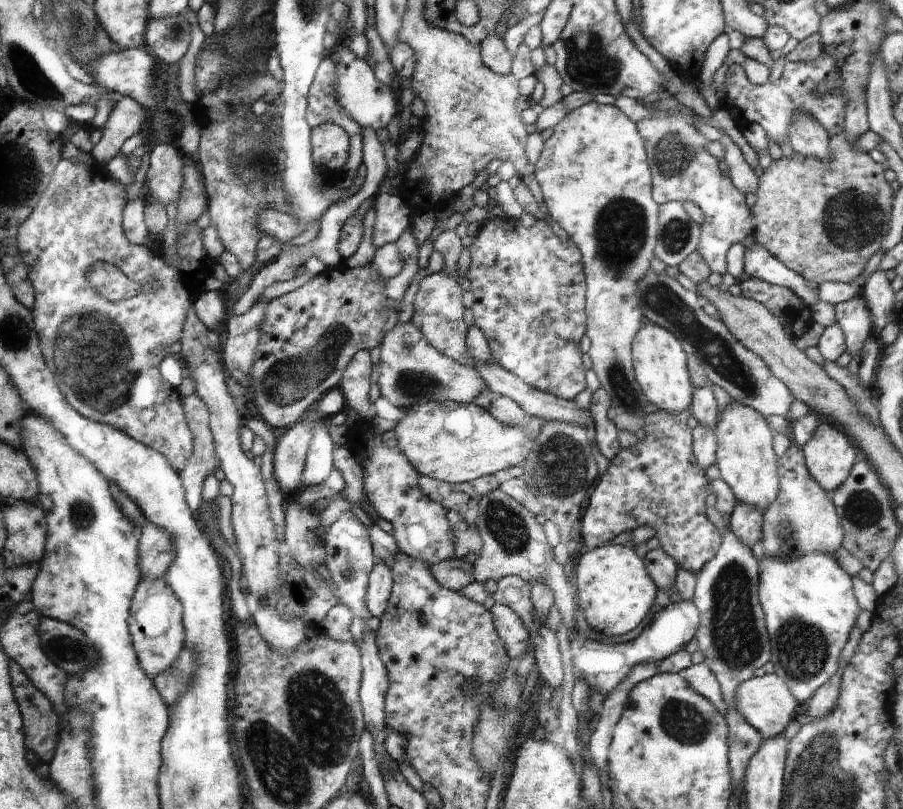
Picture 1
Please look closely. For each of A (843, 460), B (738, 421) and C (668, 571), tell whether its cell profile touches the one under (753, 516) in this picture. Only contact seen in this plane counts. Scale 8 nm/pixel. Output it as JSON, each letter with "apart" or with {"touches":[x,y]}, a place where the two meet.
{"A":"apart","B":{"touches":[750,505]},"C":"apart"}

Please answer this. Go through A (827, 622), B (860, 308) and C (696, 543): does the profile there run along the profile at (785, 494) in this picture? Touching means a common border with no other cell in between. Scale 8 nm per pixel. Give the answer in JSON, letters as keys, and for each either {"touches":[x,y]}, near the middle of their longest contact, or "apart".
{"A":{"touches":[799,556]},"B":"apart","C":"apart"}

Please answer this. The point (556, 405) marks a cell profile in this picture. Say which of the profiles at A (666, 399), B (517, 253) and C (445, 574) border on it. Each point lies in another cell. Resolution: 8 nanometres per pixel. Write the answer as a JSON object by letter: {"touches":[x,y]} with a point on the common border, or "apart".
{"A":"apart","B":{"touches":[531,384]},"C":"apart"}

